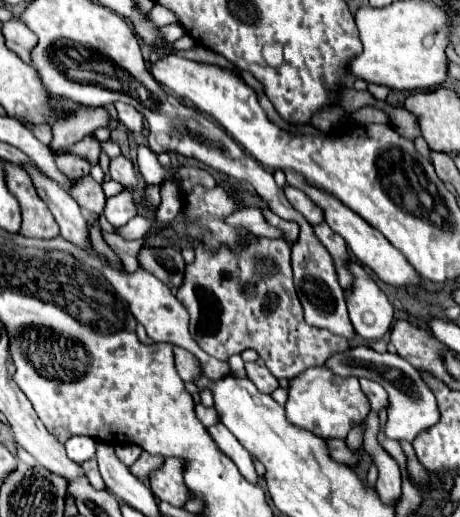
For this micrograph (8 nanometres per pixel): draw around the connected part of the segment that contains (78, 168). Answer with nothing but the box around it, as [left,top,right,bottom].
[57,154,91,178]

